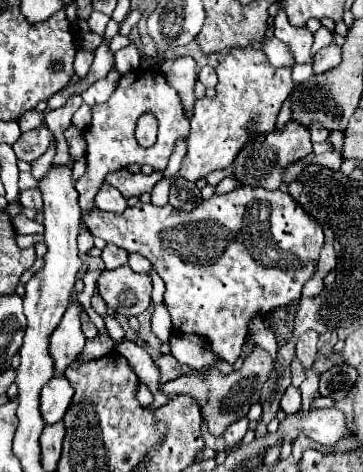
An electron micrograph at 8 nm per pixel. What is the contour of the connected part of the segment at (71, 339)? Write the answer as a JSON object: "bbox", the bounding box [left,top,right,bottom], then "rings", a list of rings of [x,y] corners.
{"bbox":[49,301,85,375],"rings":[[[71,301],[61,323],[49,337],[49,353],[55,361],[55,373],[59,375],[63,375],[63,371],[75,361],[75,357],[85,347],[85,335],[81,331],[79,315],[81,315],[79,301]]]}

